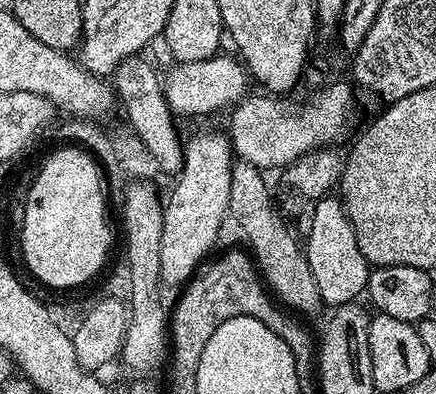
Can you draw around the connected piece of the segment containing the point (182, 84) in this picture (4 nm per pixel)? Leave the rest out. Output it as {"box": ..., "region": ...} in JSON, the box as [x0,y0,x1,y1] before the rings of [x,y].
{"box":[163,54,251,117],"region":[[[218,54],[203,62],[177,64],[163,80],[165,101],[174,117],[209,116],[212,112],[232,109],[246,99],[251,77],[242,61],[232,55]]]}

